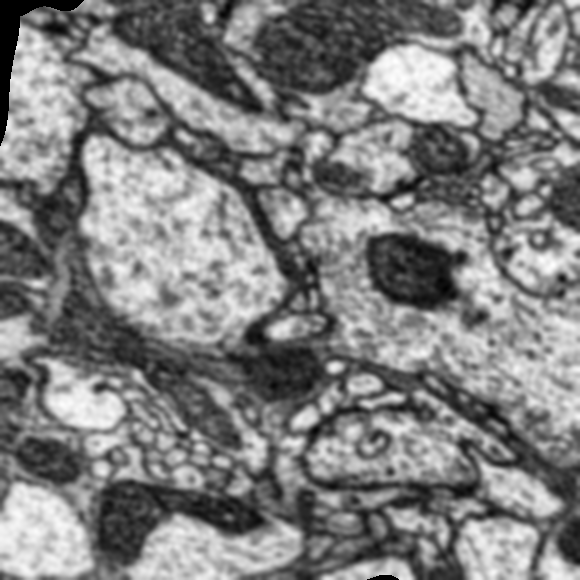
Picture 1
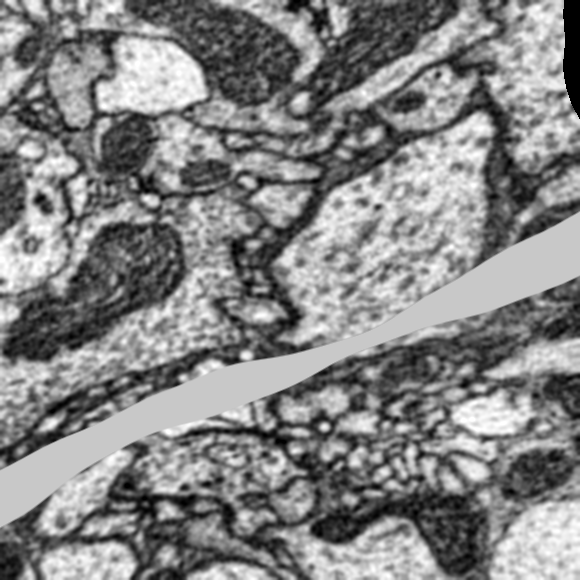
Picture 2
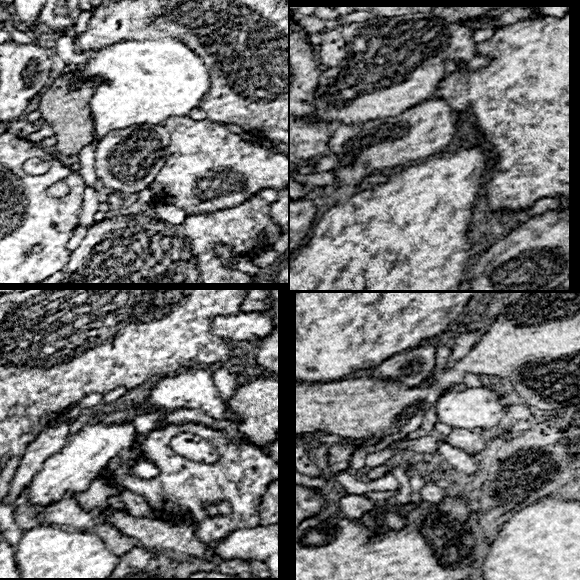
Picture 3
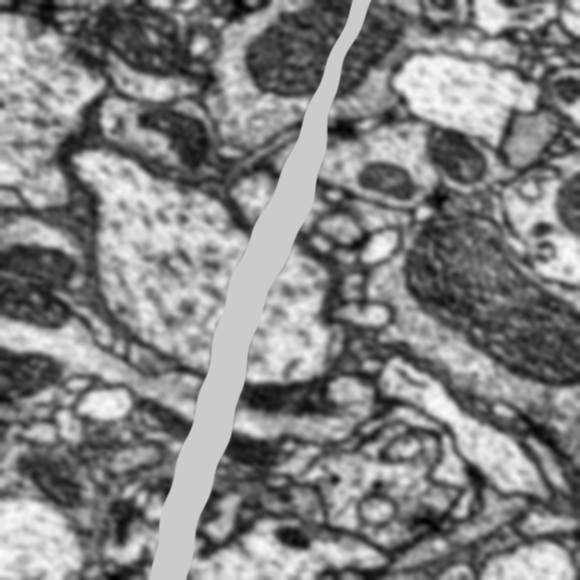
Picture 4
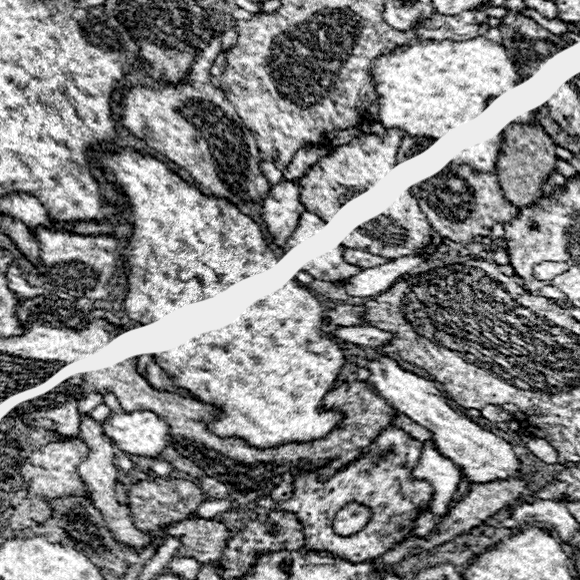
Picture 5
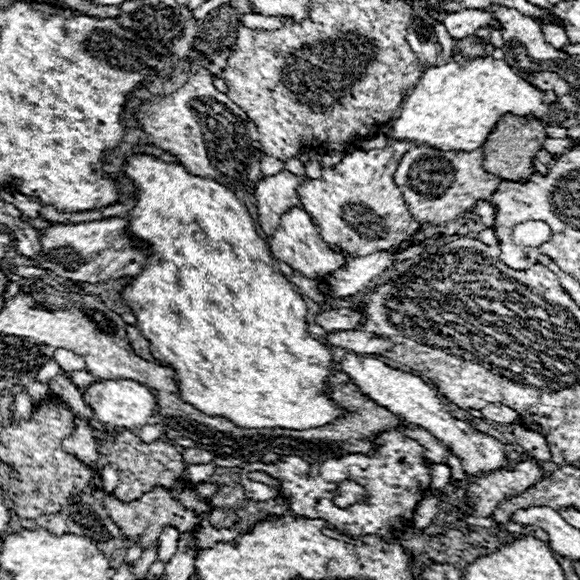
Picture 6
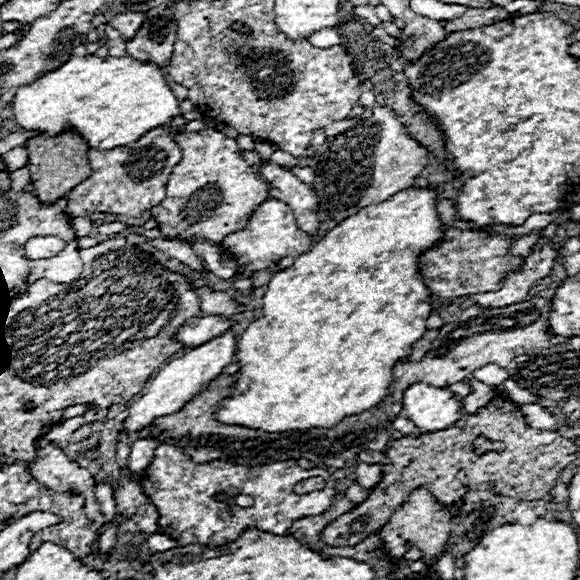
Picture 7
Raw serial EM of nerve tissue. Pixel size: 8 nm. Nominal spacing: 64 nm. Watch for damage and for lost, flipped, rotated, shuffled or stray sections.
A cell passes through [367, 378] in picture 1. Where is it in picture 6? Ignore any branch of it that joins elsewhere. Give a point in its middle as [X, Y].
[406, 395]

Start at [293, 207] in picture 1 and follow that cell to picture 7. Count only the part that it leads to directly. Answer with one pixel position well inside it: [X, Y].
[283, 186]

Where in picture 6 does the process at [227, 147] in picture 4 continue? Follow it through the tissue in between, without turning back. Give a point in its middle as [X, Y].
[269, 165]

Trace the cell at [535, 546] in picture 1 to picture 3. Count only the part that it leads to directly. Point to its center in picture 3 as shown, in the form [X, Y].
[61, 571]

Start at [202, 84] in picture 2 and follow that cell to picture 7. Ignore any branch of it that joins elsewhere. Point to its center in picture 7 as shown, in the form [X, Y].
[110, 102]

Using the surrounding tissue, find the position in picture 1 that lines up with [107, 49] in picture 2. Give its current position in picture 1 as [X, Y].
[472, 78]

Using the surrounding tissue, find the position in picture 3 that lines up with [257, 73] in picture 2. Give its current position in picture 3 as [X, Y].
[261, 69]

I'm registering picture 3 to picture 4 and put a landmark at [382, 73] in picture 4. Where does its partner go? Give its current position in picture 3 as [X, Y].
[210, 71]

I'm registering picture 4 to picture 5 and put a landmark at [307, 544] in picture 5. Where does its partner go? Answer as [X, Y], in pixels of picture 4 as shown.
[327, 521]

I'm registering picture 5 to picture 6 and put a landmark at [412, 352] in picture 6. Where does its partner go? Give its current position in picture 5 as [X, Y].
[426, 350]

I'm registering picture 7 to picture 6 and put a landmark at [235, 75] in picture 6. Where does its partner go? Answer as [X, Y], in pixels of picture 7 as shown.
[344, 90]

